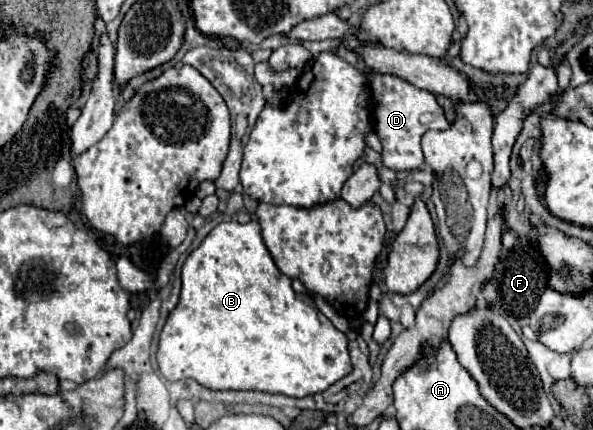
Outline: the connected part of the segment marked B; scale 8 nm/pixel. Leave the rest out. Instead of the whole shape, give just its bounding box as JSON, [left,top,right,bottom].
[156,220,352,398]

